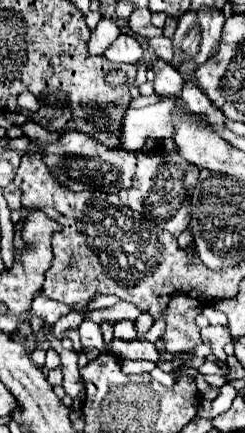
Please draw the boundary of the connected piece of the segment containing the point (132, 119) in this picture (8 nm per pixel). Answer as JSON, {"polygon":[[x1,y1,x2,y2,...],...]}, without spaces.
{"polygon":[[161,99,155,105,143,109,127,109,121,129,119,129,119,143,127,151,139,151,147,139,159,139,173,135,173,121,171,121,173,103,169,99]]}

